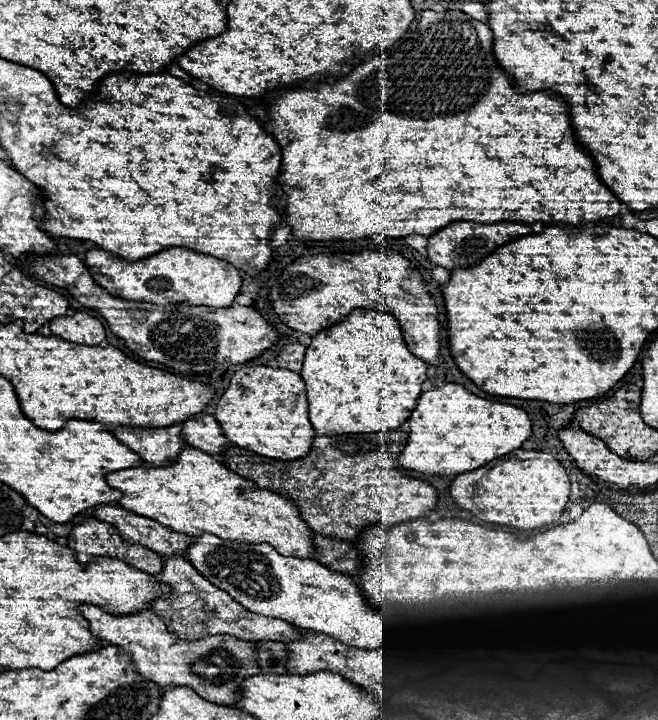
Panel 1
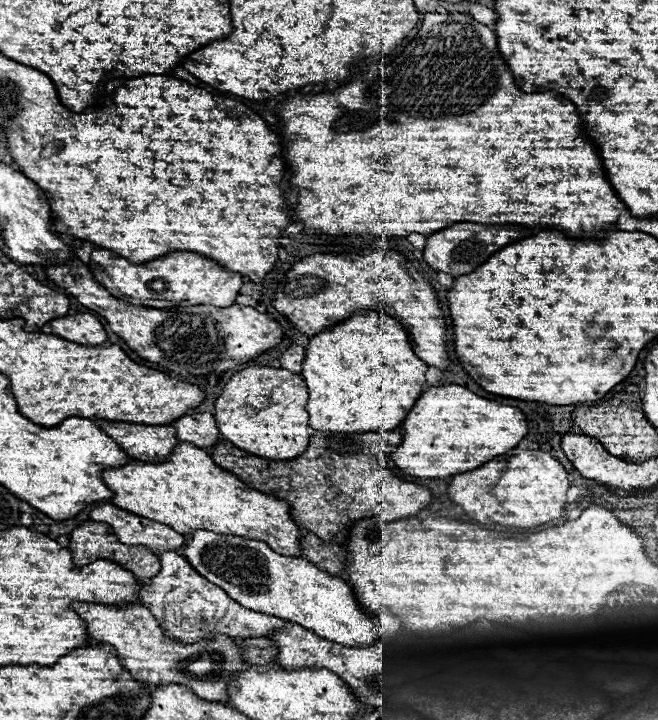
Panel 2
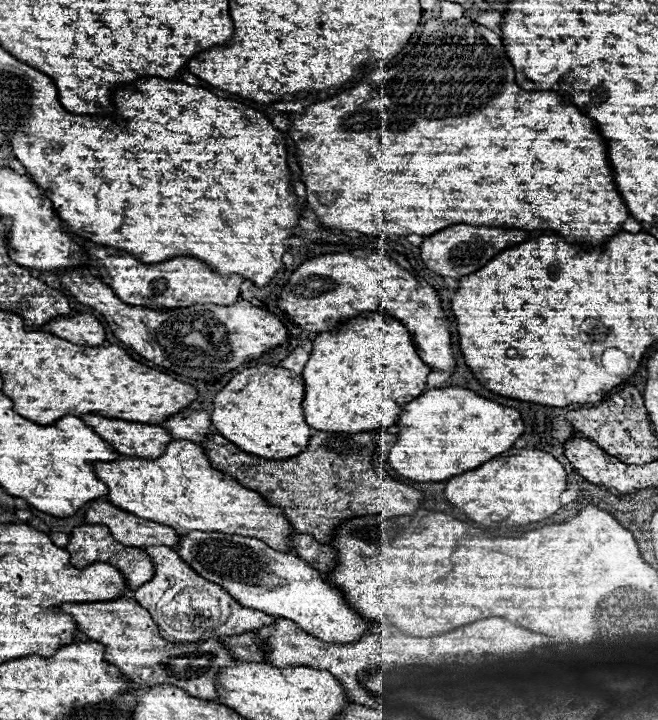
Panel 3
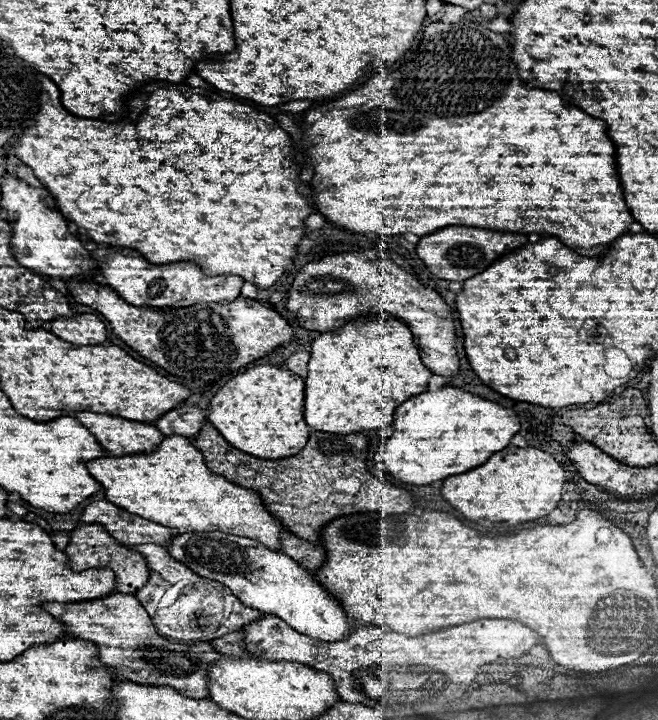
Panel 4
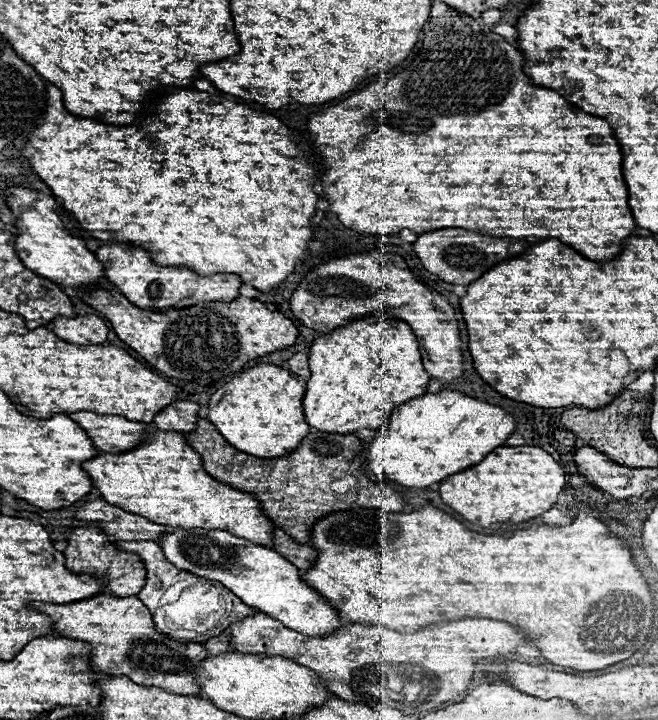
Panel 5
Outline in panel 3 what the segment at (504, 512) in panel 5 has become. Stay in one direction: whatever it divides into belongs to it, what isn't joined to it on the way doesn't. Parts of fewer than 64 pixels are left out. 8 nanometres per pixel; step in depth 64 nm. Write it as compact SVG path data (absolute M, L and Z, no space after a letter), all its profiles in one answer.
M510 448L476 470L446 480L446 498L470 520L480 524L506 522L508 526L526 526L550 518L560 510L560 494L566 490L566 470L542 450Z

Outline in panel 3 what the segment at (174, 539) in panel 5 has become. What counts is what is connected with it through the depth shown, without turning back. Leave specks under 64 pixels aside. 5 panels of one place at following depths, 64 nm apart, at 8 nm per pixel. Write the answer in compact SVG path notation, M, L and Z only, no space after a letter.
M194 530L182 536L174 550L192 570L196 570L202 578L226 588L242 606L260 610L274 618L292 620L298 628L310 636L316 636L318 640L348 644L370 630L370 624L348 606L344 594L330 586L320 572L292 554L272 550L262 540Z

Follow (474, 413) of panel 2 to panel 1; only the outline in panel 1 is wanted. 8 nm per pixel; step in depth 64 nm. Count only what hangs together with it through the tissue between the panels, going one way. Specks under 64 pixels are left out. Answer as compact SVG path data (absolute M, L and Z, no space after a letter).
M446 384L422 392L412 410L408 444L398 456L398 466L426 476L450 476L476 470L522 446L532 434L532 424L522 408L484 400L460 384Z

